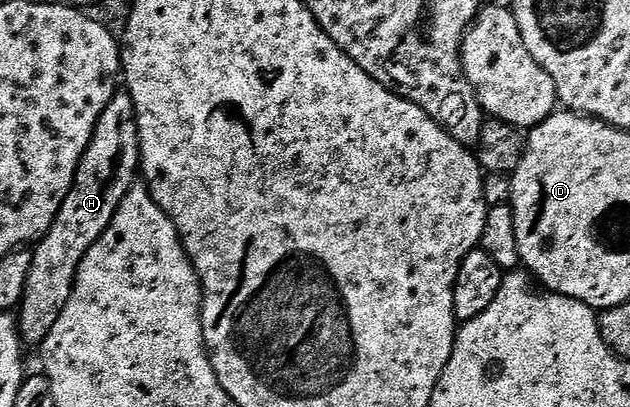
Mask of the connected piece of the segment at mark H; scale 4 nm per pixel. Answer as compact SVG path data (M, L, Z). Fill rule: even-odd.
M122 89L114 94L112 101L108 101L104 113L100 113L92 141L76 169L72 189L68 189L68 197L64 197L64 205L60 205L60 213L56 213L56 221L52 221L52 229L48 229L45 237L39 239L33 248L28 285L24 285L24 297L16 311L18 334L27 348L41 348L48 333L52 333L52 325L56 325L60 313L64 313L68 297L72 297L80 261L84 261L88 249L96 245L104 229L112 225L116 209L124 201L128 189L134 187L141 162L134 102L130 92Z

